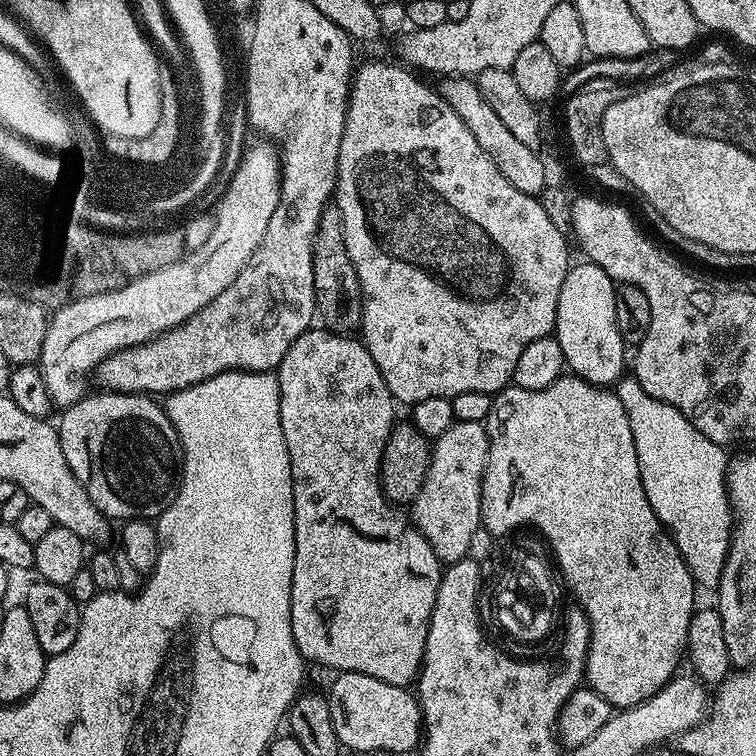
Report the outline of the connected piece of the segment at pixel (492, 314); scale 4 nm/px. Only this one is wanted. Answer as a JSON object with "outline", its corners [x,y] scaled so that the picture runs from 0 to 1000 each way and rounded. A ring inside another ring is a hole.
{"outline":[[[492,79],[488,85],[481,85],[478,90],[475,86],[470,91],[460,124],[460,149],[458,151],[458,167],[452,172],[452,193],[447,198],[447,235],[444,237],[442,269],[447,272],[447,278],[452,278],[458,331],[463,336],[463,347],[468,347],[468,357],[474,362],[474,373],[476,374],[476,389],[481,394],[481,419],[476,423],[476,434],[479,440],[481,439],[479,454],[485,460],[489,474],[495,474],[495,484],[500,484],[500,489],[505,489],[505,500],[516,516],[520,530],[528,532],[530,536],[534,533],[536,537],[544,537],[553,532],[563,532],[563,526],[585,526],[586,524],[597,526],[606,521],[622,521],[623,519],[655,521],[677,508],[680,484],[685,484],[685,474],[689,472],[690,463],[696,463],[696,458],[701,458],[701,452],[712,452],[712,447],[731,443],[738,415],[739,390],[743,389],[743,376],[754,353],[751,323],[746,319],[749,312],[728,294],[726,284],[722,283],[722,278],[718,276],[710,261],[690,257],[690,251],[685,251],[685,246],[680,246],[680,241],[675,241],[669,235],[669,230],[664,230],[664,225],[659,225],[659,220],[653,220],[653,214],[648,214],[648,204],[643,204],[643,198],[638,198],[638,193],[632,193],[632,183],[627,183],[627,177],[622,177],[622,172],[616,172],[616,161],[611,161],[611,156],[606,156],[603,147],[590,136],[581,120],[573,112],[570,116],[569,112],[560,111],[550,102],[554,99],[549,94],[541,93],[528,83],[524,85],[512,85],[508,79]]]}

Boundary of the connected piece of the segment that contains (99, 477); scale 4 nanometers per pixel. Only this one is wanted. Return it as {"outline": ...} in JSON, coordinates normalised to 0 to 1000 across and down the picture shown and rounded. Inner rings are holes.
{"outline":[[[142,516],[124,519],[78,546],[77,570],[82,601],[87,601],[87,611],[98,632],[108,638],[119,664],[124,664],[124,669],[130,669],[130,675],[142,683],[144,689],[210,685],[222,673],[238,646],[243,616],[243,597],[221,544],[213,536],[210,540],[201,530],[205,528],[196,521]]]}

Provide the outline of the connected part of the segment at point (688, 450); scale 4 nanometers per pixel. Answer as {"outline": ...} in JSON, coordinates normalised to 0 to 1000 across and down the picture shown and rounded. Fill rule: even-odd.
{"outline":[[[827,496],[812,517],[833,553],[849,643],[865,680],[870,680],[905,734],[922,774],[927,779],[951,779],[971,692],[968,667],[963,663],[964,599],[958,599],[962,597],[954,589],[939,585],[896,540],[860,526],[840,496]]]}

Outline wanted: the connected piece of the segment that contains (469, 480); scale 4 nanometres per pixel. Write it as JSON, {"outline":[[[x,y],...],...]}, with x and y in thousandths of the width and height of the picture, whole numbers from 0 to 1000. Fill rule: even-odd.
{"outline":[[[604,556],[590,574],[575,578],[571,587],[569,622],[563,638],[558,638],[558,648],[553,648],[542,668],[542,687],[569,717],[583,747],[615,739],[622,712],[638,696],[635,665],[647,595],[646,569],[636,558]]]}

